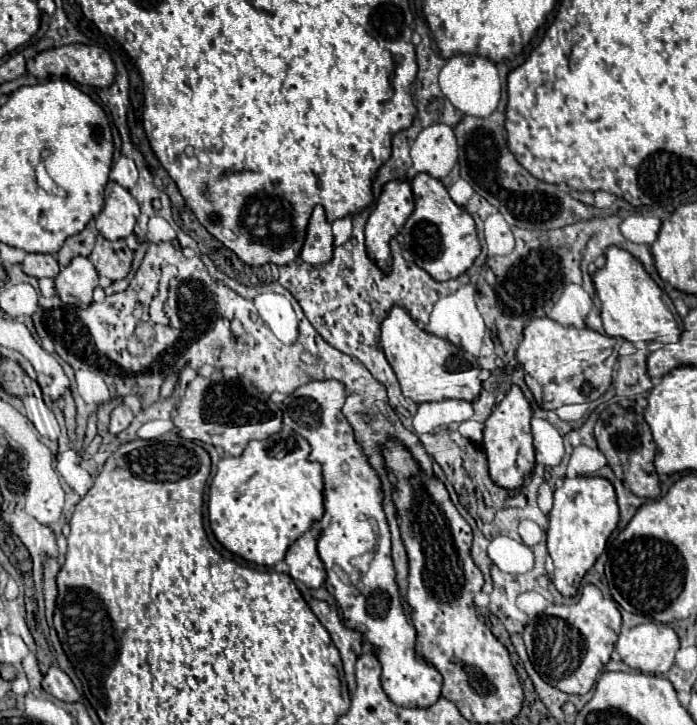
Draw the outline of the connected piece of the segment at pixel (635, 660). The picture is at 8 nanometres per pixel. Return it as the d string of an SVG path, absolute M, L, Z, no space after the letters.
M659 622L639 624L619 634L615 650L621 660L641 672L663 674L675 664L679 638L671 626Z

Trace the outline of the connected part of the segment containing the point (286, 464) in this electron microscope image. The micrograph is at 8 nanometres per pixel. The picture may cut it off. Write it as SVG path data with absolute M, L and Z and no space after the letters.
M287 426L267 440L249 442L239 458L221 458L209 488L209 524L213 534L227 550L255 564L273 566L283 560L293 542L311 530L323 512L321 464L309 460L309 442Z

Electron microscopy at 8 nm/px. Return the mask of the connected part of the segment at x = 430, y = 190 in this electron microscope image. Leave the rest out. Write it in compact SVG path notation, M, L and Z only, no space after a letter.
M415 174L411 180L411 190L415 210L401 228L407 252L411 252L415 256L415 264L427 270L435 280L443 282L457 278L473 264L481 252L473 218L465 212L465 208L457 206L449 198L445 186L429 174Z

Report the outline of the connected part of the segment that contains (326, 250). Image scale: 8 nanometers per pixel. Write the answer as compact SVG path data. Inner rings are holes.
M315 206L307 228L307 240L301 250L301 260L311 266L321 266L333 258L333 232L323 206Z

